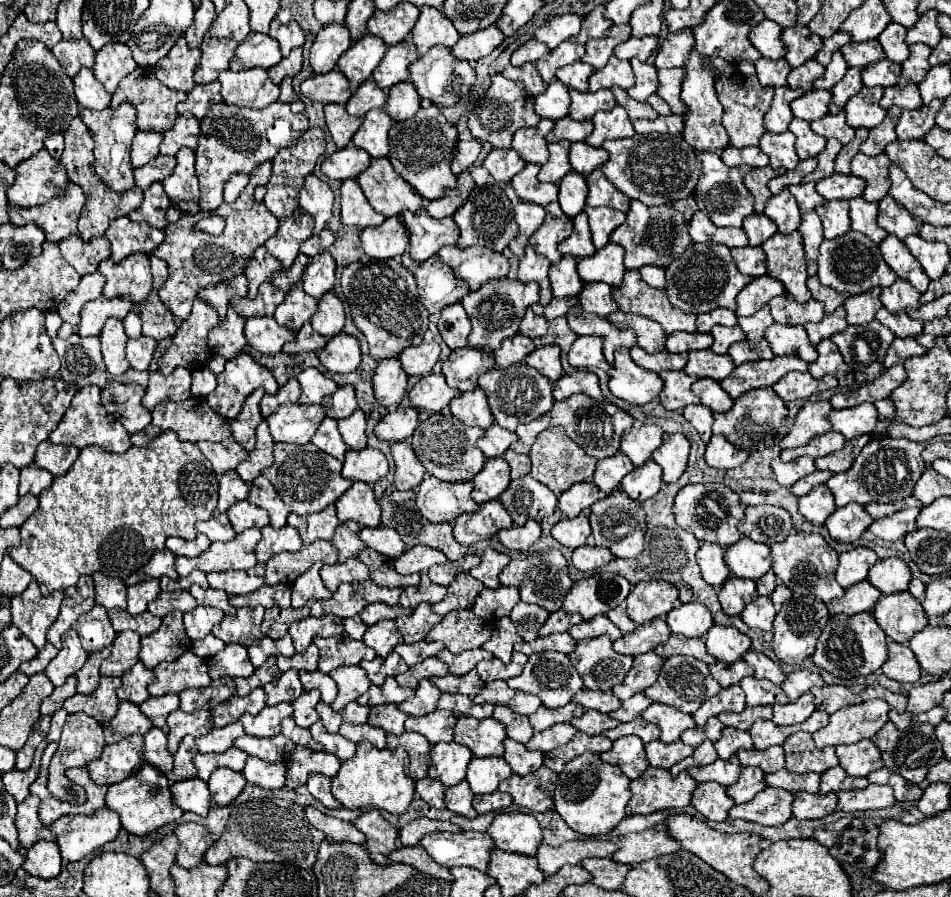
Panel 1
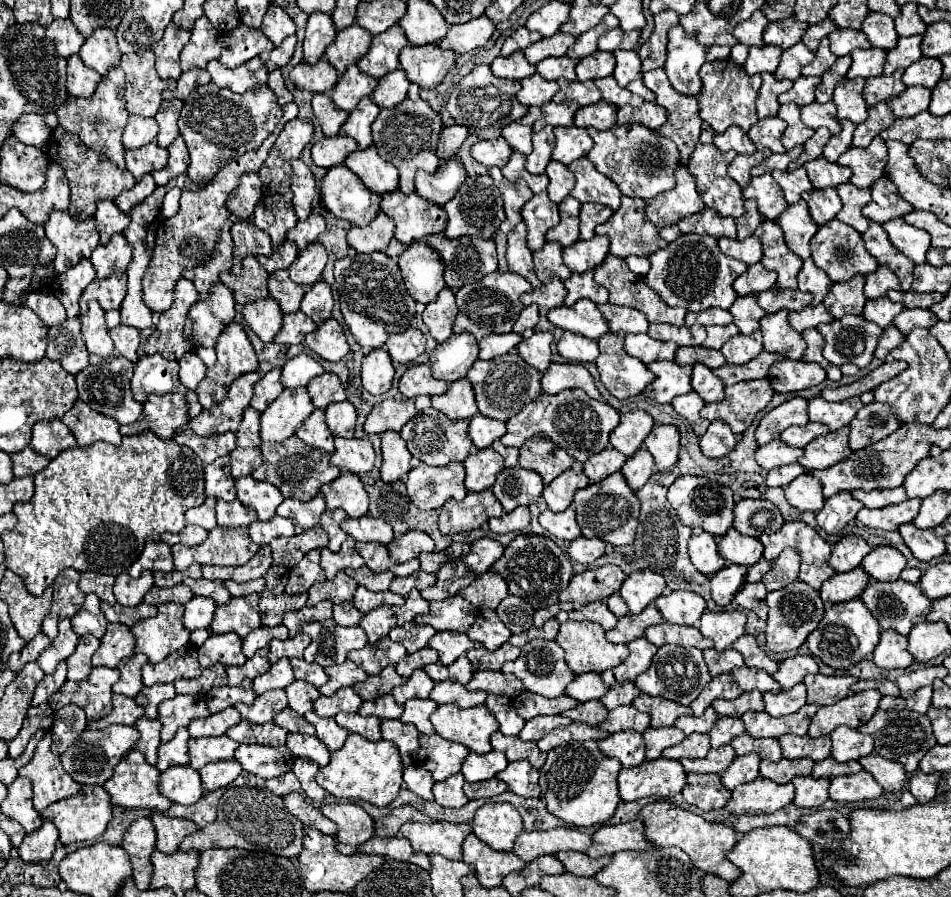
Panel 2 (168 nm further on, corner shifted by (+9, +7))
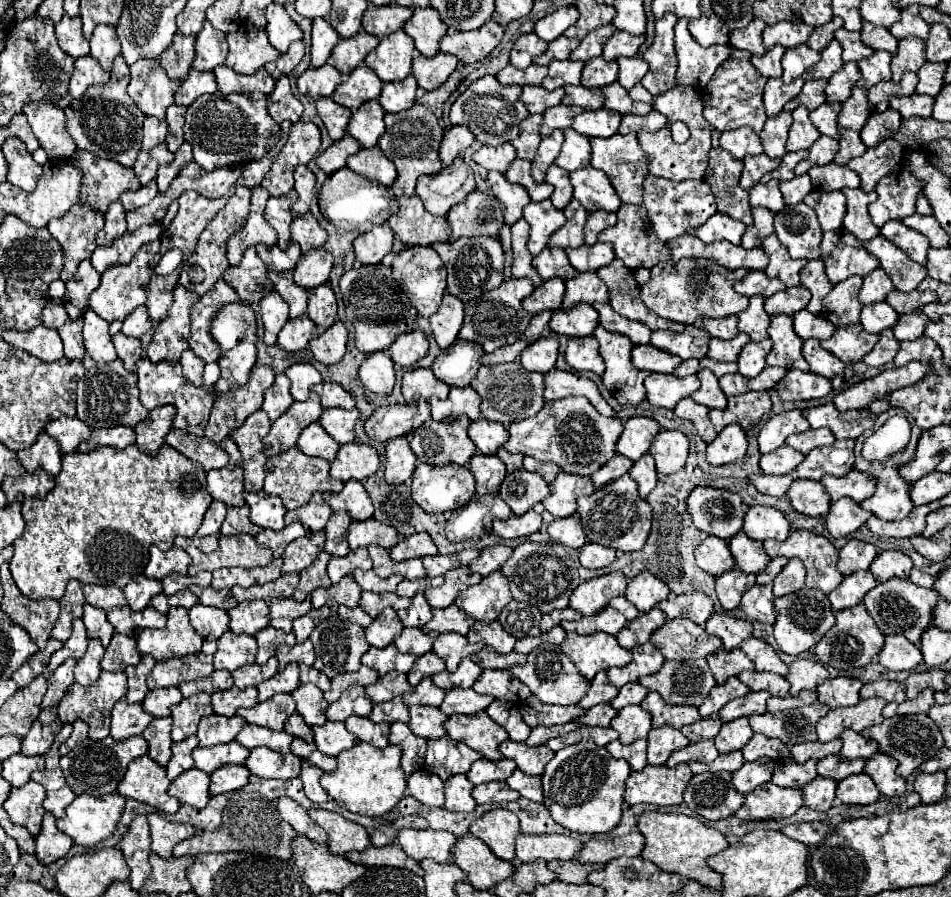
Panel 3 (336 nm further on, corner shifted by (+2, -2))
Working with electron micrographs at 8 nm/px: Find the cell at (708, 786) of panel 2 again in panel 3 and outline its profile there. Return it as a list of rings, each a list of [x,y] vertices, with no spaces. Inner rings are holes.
[[[704,772],[692,776],[684,804],[706,820],[722,820],[744,804],[744,794],[736,792],[730,772]]]

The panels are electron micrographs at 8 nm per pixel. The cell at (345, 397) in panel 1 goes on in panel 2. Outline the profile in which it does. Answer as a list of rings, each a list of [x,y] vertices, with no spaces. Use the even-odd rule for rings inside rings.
[[[323,373],[307,385],[309,397],[317,409],[325,409],[335,401],[345,401],[345,389],[335,373]]]

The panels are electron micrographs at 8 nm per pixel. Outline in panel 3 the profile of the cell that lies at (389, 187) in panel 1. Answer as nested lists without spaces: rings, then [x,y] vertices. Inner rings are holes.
[[[380,146],[362,148],[358,154],[348,158],[346,166],[368,180],[382,182],[384,186],[392,186],[392,182],[396,180],[396,168],[392,160],[388,160],[386,154],[380,150]]]

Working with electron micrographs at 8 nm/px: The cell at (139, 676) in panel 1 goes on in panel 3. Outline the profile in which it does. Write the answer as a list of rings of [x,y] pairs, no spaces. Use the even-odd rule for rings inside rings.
[[[142,656],[138,666],[128,666],[124,672],[128,676],[128,692],[126,692],[126,700],[128,702],[142,702],[148,694],[148,686],[146,686],[146,678],[152,672],[156,660],[152,656]]]

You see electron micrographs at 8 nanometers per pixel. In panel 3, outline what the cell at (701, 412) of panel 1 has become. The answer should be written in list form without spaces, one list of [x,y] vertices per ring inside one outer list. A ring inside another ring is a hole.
[[[682,398],[682,400],[676,404],[674,414],[676,414],[678,418],[690,420],[690,422],[696,426],[696,430],[698,430],[698,434],[700,434],[700,438],[702,438],[704,442],[712,442],[712,440],[716,438],[716,430],[714,430],[714,426],[712,426],[710,418],[708,418],[708,408],[704,408],[702,404],[696,404],[692,398]]]

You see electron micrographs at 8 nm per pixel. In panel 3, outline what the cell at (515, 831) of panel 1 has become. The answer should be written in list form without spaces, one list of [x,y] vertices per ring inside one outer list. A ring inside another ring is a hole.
[[[494,808],[470,826],[470,832],[480,838],[498,858],[514,860],[514,838],[520,834],[520,822],[506,808]]]

